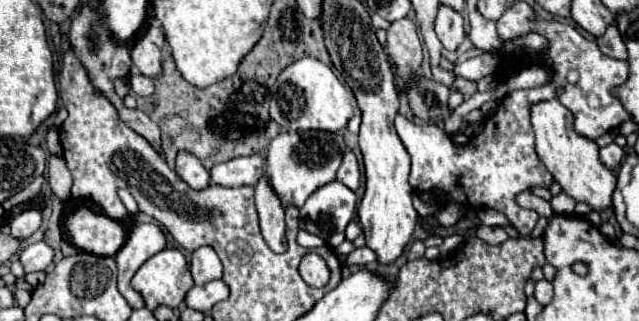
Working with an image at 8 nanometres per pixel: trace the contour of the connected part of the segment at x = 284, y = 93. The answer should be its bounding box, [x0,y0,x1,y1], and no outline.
[270,58,354,132]

